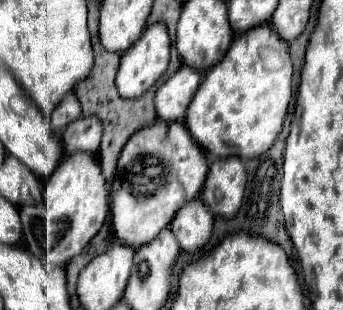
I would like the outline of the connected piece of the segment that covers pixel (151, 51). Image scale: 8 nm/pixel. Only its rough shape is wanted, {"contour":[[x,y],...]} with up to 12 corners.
{"contour":[[165,24],[121,54],[119,94],[141,98],[167,72]]}

